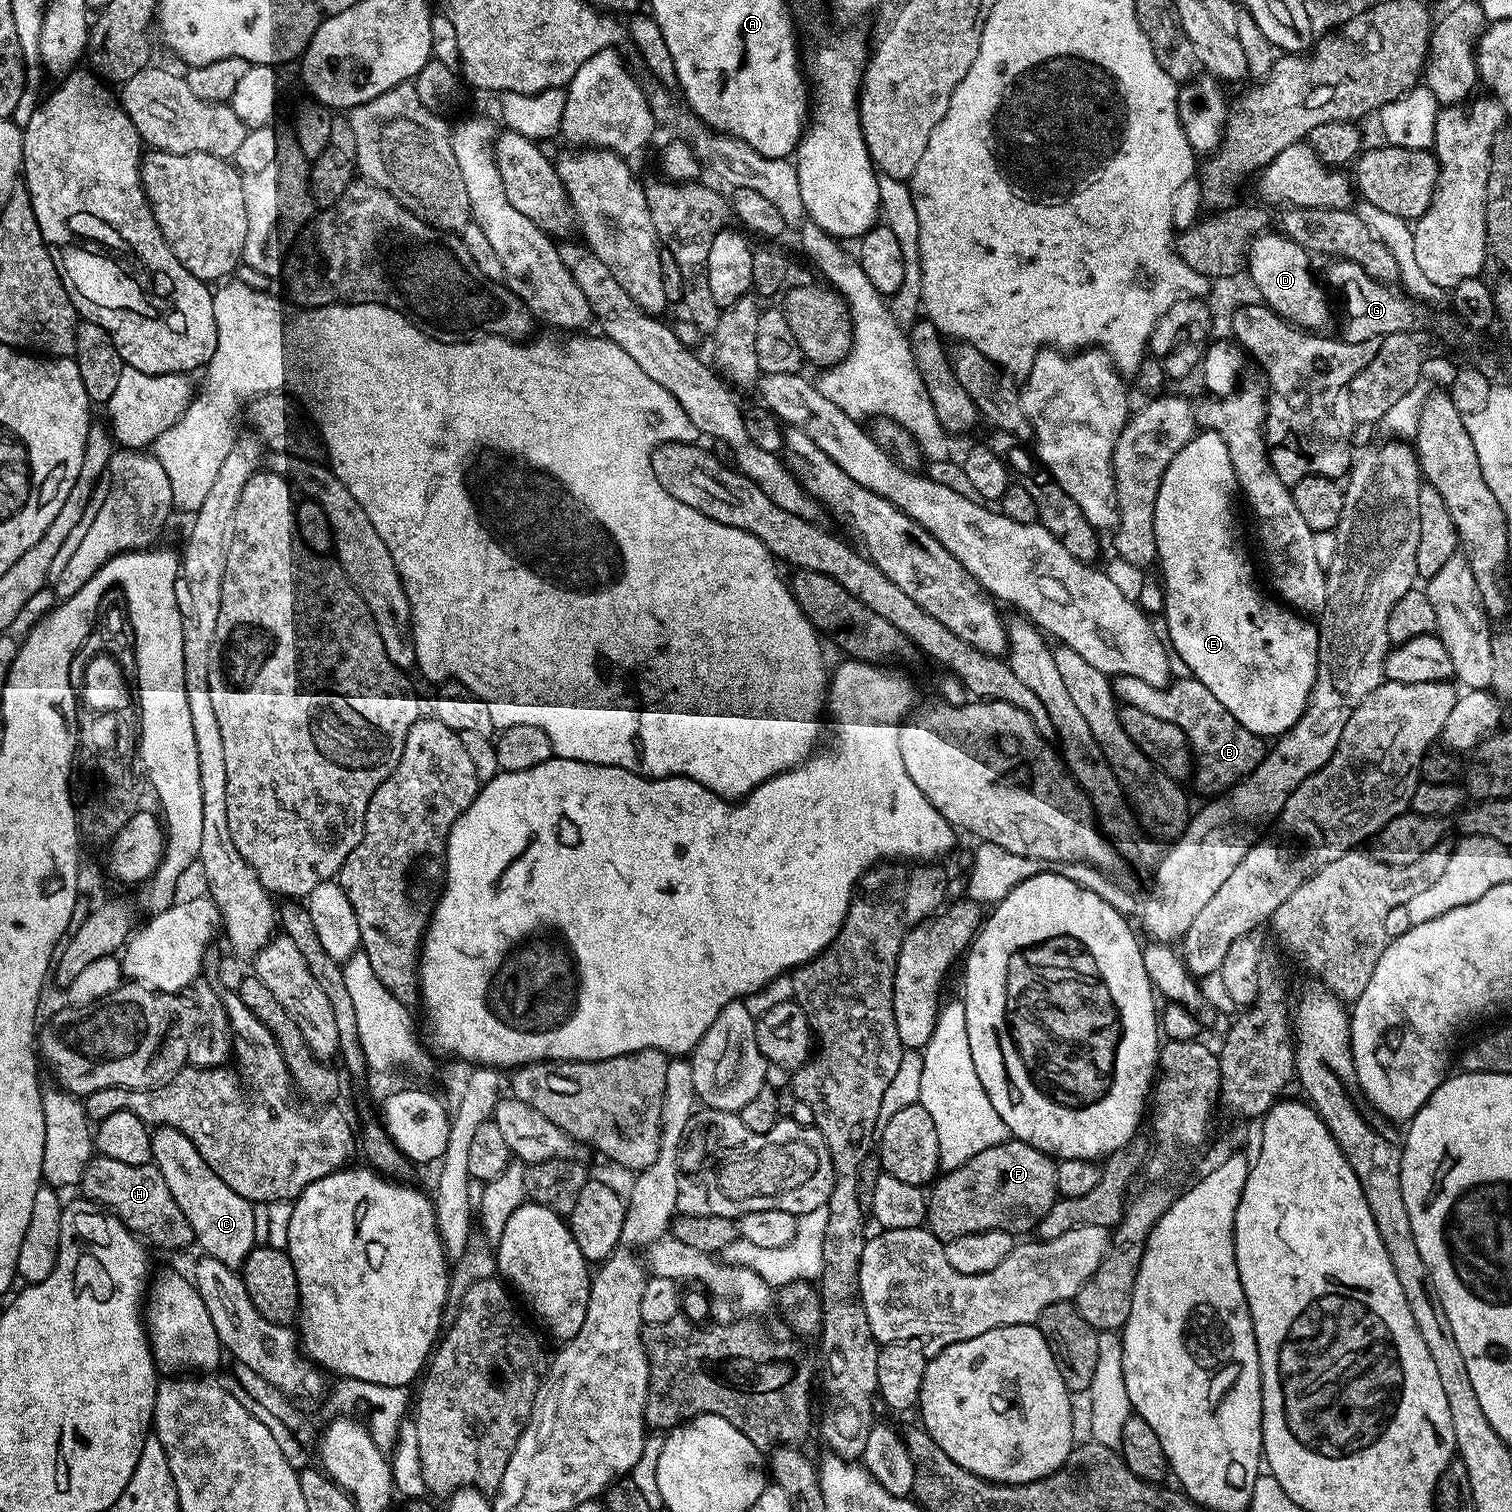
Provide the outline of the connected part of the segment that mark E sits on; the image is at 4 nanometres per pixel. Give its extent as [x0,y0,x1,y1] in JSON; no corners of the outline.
[1154,431,1320,738]

